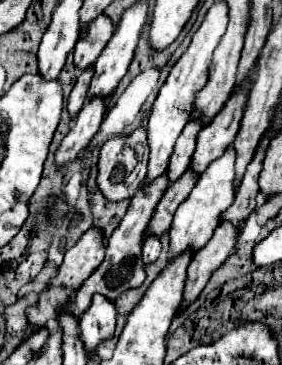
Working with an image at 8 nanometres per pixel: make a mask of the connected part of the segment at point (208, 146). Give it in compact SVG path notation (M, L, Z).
M247 86L247 90L239 90L239 94L235 94L235 90L233 90L231 98L223 106L223 110L211 122L207 122L207 126L203 126L203 130L199 132L197 150L191 158L191 168L195 172L201 174L235 140L249 90L251 90L251 86Z

